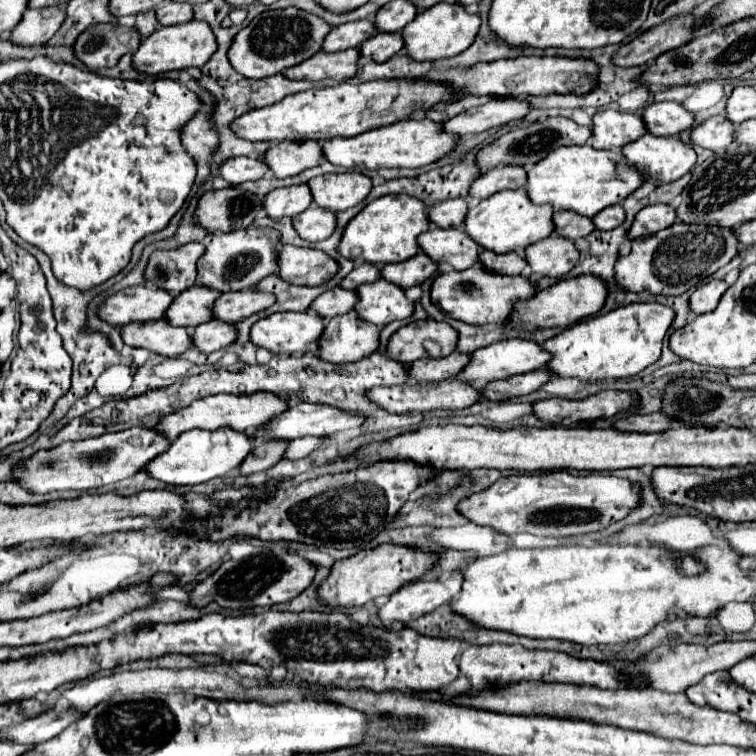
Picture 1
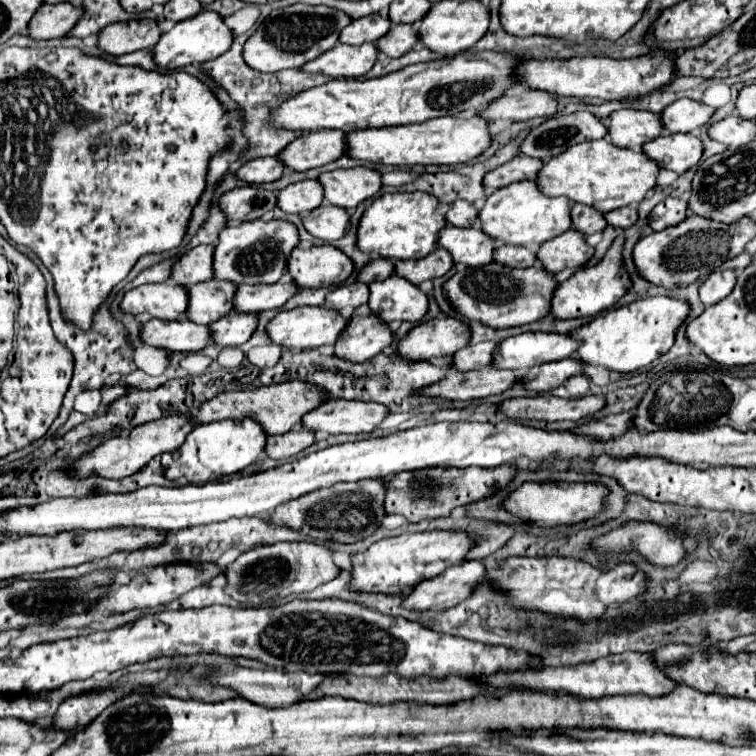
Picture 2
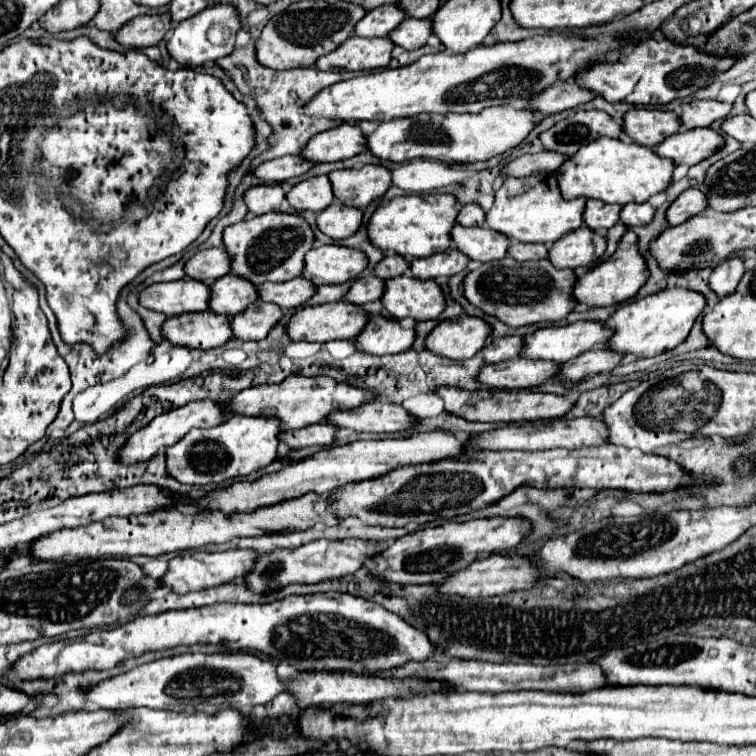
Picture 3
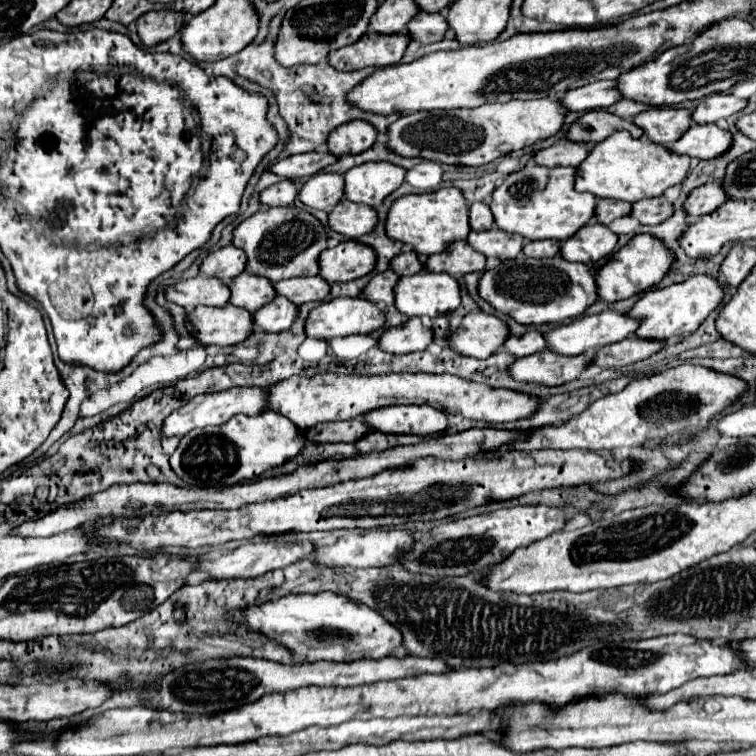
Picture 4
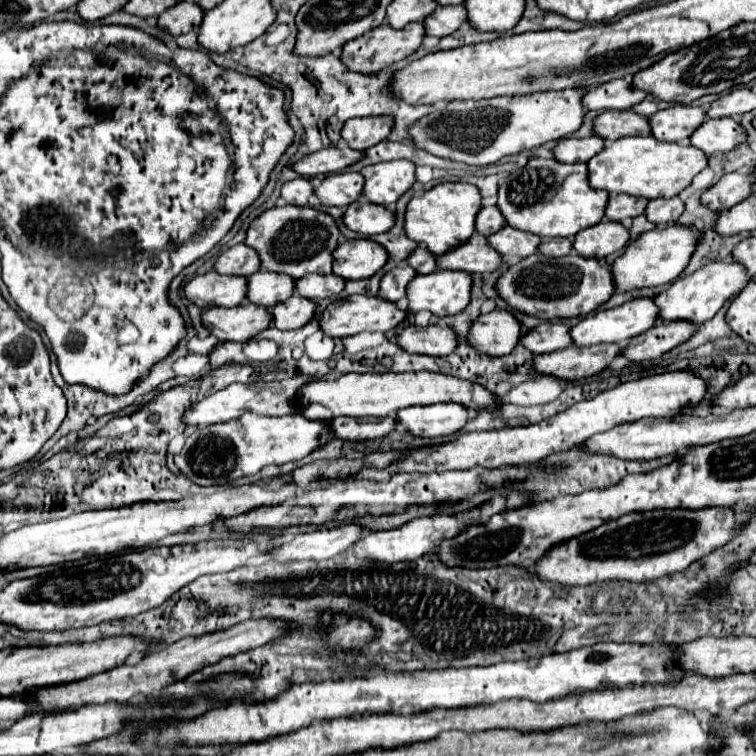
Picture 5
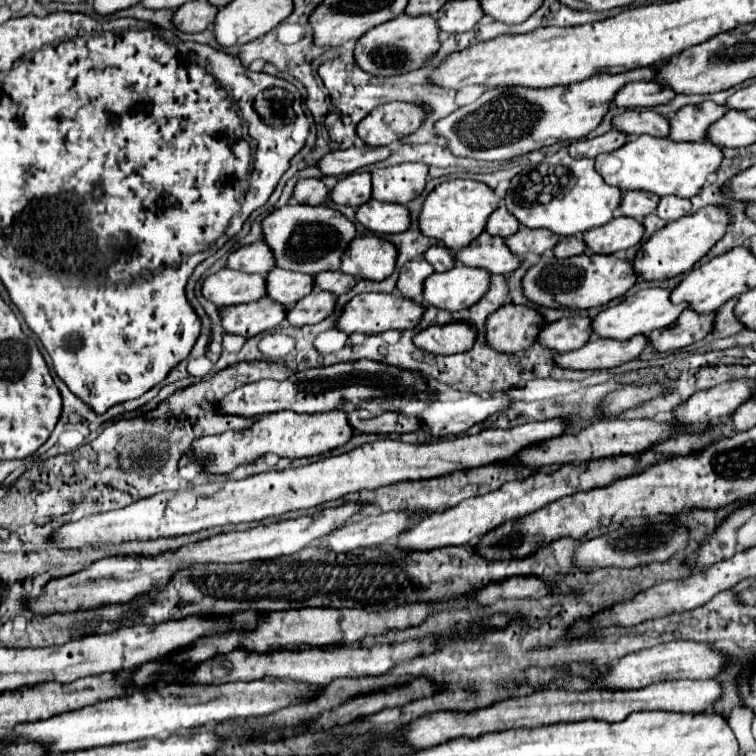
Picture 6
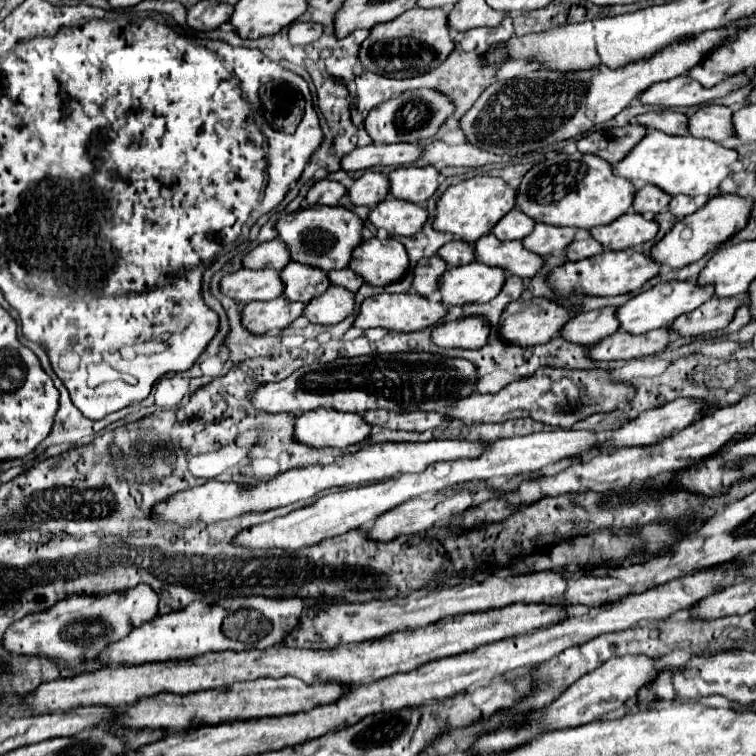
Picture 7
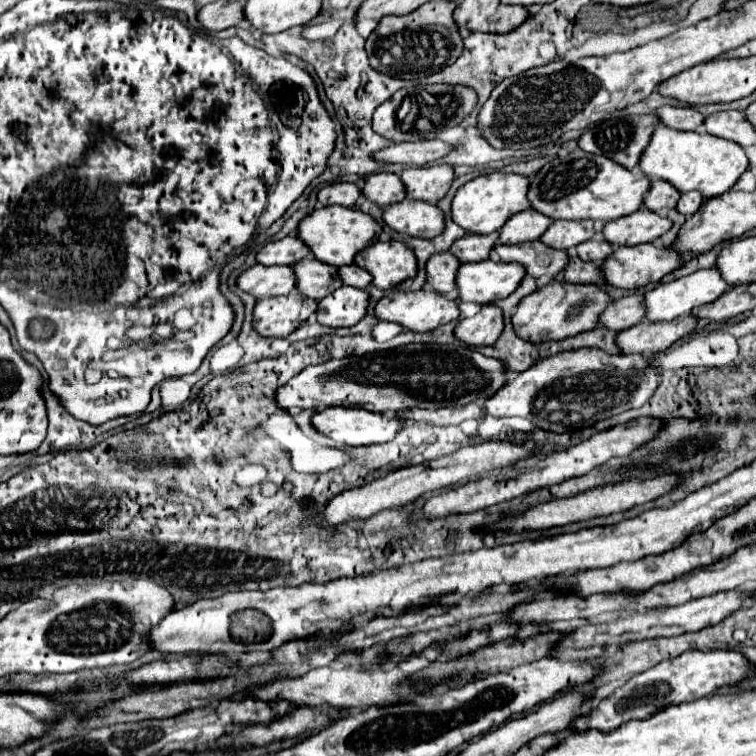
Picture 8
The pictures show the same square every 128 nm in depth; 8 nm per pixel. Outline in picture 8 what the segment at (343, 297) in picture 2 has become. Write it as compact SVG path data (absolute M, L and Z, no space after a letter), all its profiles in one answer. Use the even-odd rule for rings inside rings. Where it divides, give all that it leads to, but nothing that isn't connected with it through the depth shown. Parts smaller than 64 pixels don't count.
M450 252L434 254L426 264L428 284L444 296L456 296L456 292L458 292L456 276L458 276L458 266L460 264L462 262Z

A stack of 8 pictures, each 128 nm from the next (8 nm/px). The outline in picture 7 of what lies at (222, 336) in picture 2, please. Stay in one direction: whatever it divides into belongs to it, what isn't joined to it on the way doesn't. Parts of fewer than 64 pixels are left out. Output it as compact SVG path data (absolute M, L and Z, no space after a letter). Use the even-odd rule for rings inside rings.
M330 286L328 292L310 300L304 316L312 324L338 324L354 312L354 294L342 286Z

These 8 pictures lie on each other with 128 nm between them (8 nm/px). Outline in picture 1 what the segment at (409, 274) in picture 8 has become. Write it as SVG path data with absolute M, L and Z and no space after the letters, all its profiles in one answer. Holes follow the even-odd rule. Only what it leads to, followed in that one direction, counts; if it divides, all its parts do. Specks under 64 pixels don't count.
M290 244L280 248L278 266L278 274L286 282L298 286L322 286L340 270L338 262L326 252L314 248L298 248Z

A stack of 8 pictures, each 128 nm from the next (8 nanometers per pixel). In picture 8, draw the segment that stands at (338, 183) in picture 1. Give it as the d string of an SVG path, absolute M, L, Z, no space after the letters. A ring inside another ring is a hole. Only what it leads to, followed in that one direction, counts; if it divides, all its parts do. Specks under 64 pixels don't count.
M432 164L432 166L422 166L422 168L406 168L400 174L400 178L410 198L436 204L448 194L456 176L454 176L452 166Z

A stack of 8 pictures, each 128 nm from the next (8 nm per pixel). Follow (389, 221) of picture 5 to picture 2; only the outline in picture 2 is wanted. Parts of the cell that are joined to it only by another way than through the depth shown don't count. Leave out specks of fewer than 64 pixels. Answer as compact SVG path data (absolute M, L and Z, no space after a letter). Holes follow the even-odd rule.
M322 204L304 216L304 228L326 242L340 240L350 226L350 214L344 208L334 208L332 204Z

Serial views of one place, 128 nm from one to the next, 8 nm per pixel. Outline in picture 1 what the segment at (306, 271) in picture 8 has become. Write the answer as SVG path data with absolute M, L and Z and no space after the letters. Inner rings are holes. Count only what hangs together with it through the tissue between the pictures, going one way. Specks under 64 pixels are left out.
M202 284L188 288L186 292L174 298L174 304L170 304L170 310L166 312L166 320L174 326L196 328L198 324L204 324L206 320L214 318L212 310L218 296L218 290L206 288Z

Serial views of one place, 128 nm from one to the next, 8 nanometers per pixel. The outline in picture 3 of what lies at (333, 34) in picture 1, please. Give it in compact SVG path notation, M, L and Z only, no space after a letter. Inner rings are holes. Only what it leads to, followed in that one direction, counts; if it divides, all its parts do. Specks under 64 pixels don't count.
M382 4L374 10L368 12L358 24L356 24L356 34L364 38L374 38L374 36L388 36L402 20L406 18L406 12L396 4Z

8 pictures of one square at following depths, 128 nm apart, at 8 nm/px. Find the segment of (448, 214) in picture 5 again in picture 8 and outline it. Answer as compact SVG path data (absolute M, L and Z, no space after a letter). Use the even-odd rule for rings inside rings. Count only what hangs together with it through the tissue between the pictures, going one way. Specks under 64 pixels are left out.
M492 172L492 174L476 176L456 192L452 200L452 218L466 232L474 232L474 234L496 232L506 224L506 220L510 220L510 216L532 208L530 200L526 198L528 188L530 188L530 180L522 174Z

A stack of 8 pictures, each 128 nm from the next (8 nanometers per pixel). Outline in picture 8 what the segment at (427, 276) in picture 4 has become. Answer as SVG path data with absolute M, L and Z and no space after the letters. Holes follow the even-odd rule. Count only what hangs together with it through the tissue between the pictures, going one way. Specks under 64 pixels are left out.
M482 260L482 262L466 262L458 270L458 290L462 302L476 302L476 304L490 304L500 298L510 296L518 284L524 280L526 268L516 262L496 262L496 260Z

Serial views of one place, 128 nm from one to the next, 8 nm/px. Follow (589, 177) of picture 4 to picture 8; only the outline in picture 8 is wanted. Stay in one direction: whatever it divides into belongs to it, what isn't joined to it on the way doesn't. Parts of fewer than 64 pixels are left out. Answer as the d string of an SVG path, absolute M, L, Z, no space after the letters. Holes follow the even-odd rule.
M660 124L654 130L652 140L644 150L638 166L646 176L662 178L676 186L680 192L698 190L706 198L714 198L728 192L738 182L738 178L748 170L750 162L744 154L744 148L736 142L714 138L712 134L706 132L684 132Z

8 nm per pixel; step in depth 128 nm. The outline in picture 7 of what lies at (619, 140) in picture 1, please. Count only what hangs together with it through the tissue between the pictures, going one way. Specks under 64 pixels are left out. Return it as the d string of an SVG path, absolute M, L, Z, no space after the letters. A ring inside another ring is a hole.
M702 106L696 114L690 118L688 132L696 138L708 138L714 142L724 142L734 138L734 126L732 126L732 108L726 106Z

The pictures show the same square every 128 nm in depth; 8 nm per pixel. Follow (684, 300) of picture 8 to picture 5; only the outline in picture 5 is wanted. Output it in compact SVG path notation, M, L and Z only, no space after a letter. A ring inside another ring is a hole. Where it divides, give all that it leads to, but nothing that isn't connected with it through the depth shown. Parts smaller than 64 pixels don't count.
M640 296L622 306L588 314L582 322L578 322L572 328L570 336L574 340L574 346L590 346L590 344L598 344L598 342L626 342L626 340L650 330L658 322L660 322L660 312L658 312L658 306L654 304L654 300Z

